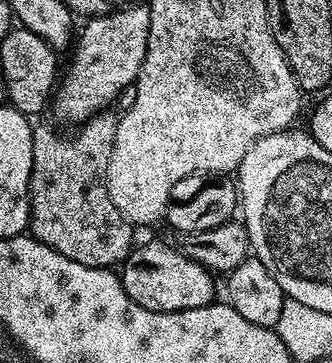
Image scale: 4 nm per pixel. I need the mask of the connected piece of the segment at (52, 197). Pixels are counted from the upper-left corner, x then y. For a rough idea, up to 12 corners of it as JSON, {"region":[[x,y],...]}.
{"region":[[118,116],[33,125],[29,235],[121,265],[135,225],[106,185]]}

